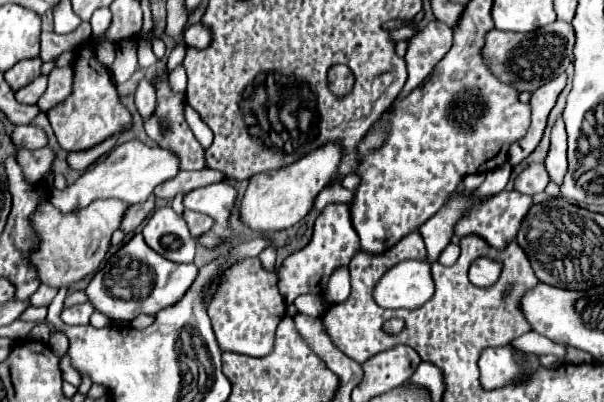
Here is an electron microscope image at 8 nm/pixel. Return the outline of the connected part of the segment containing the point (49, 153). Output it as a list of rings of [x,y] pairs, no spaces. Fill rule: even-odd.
[[[17,150],[17,162],[23,168],[25,178],[29,178],[29,182],[41,180],[51,170],[53,160],[53,150]]]

